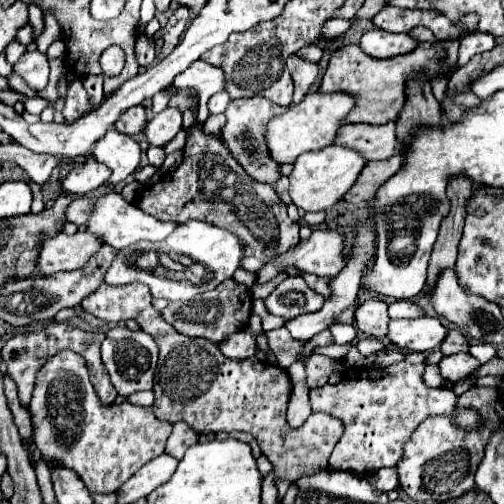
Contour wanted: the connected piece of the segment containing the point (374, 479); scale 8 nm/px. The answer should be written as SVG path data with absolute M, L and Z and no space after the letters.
M383 468L377 470L373 474L367 476L367 480L381 492L389 492L389 490L397 490L397 470L395 468Z

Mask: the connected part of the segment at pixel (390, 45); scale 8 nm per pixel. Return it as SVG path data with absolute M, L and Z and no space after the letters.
M383 30L365 32L361 38L361 50L371 58L393 58L417 48L417 42L409 34L391 34Z

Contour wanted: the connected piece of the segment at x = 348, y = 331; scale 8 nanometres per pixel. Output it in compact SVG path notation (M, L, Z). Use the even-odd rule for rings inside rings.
M333 324L329 330L333 334L335 344L349 344L357 336L353 324Z

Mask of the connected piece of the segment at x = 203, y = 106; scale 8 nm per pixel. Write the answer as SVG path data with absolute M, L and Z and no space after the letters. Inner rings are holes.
M197 60L173 80L175 88L195 88L199 92L197 121L203 124L209 116L209 98L223 90L223 72L211 64Z

